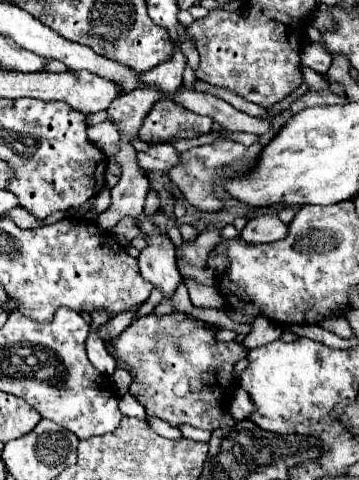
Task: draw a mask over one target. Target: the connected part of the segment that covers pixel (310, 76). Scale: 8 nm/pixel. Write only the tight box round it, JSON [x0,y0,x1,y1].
[302,67,330,91]

